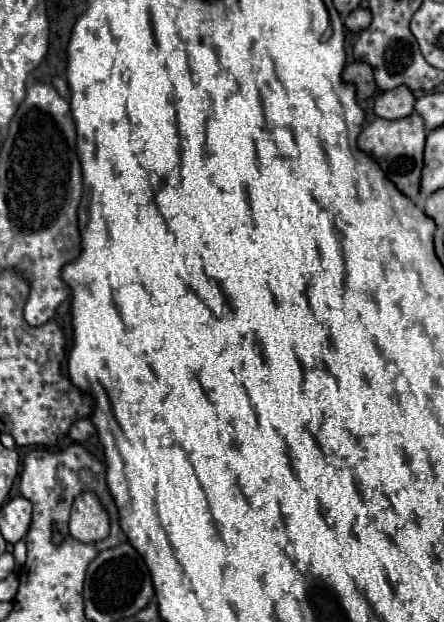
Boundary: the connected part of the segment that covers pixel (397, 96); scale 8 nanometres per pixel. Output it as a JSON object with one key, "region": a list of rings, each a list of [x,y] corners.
{"region":[[[407,85],[385,91],[375,101],[375,115],[383,119],[403,119],[413,113],[415,97]]]}

